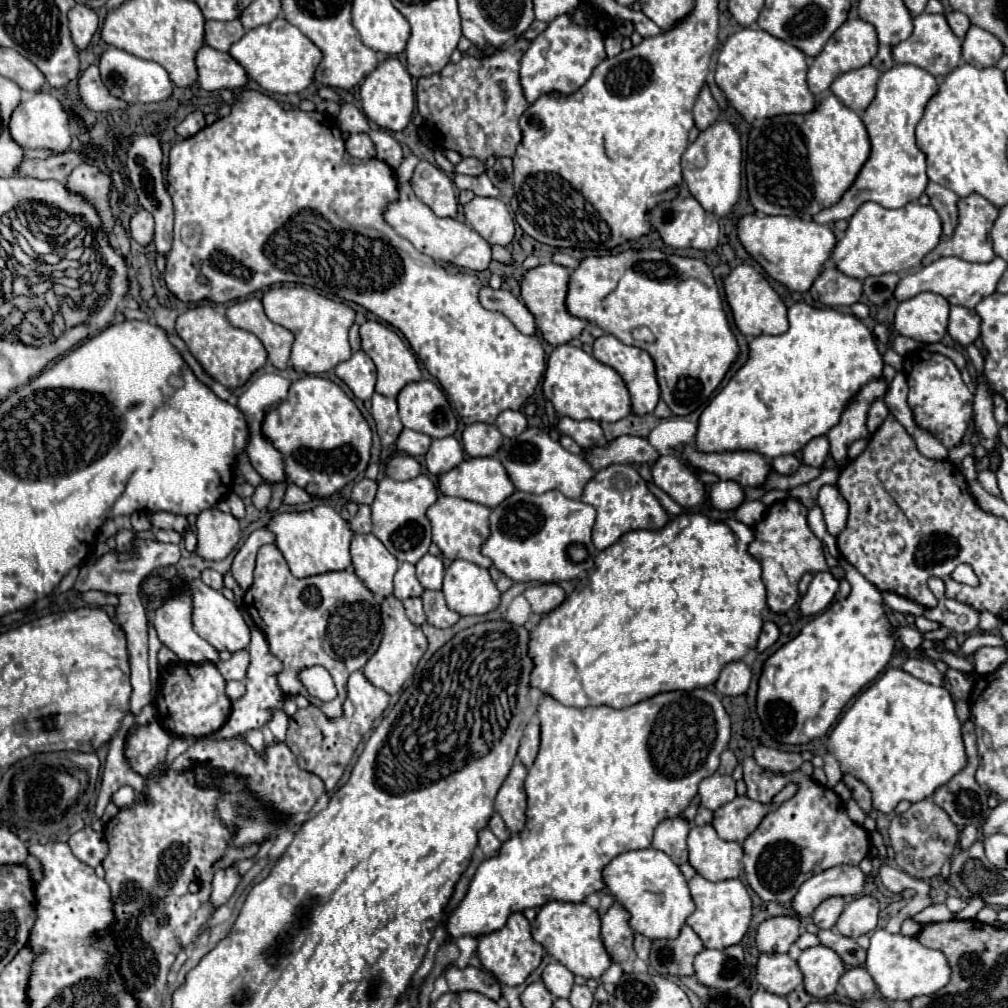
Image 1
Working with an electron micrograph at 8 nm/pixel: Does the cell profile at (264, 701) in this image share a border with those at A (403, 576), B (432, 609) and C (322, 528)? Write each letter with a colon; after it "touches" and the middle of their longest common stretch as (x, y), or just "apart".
A: apart
B: apart
C: apart

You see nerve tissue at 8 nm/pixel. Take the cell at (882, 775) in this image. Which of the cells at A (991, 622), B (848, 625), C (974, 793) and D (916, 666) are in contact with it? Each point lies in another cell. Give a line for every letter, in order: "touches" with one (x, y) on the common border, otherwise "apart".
A: apart
B: touches (838, 719)
C: touches (961, 768)
D: touches (920, 678)

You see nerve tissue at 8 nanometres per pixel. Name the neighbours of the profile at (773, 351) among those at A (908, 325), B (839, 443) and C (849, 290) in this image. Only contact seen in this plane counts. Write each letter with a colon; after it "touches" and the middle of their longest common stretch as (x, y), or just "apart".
A: apart
B: touches (850, 400)
C: touches (832, 307)

